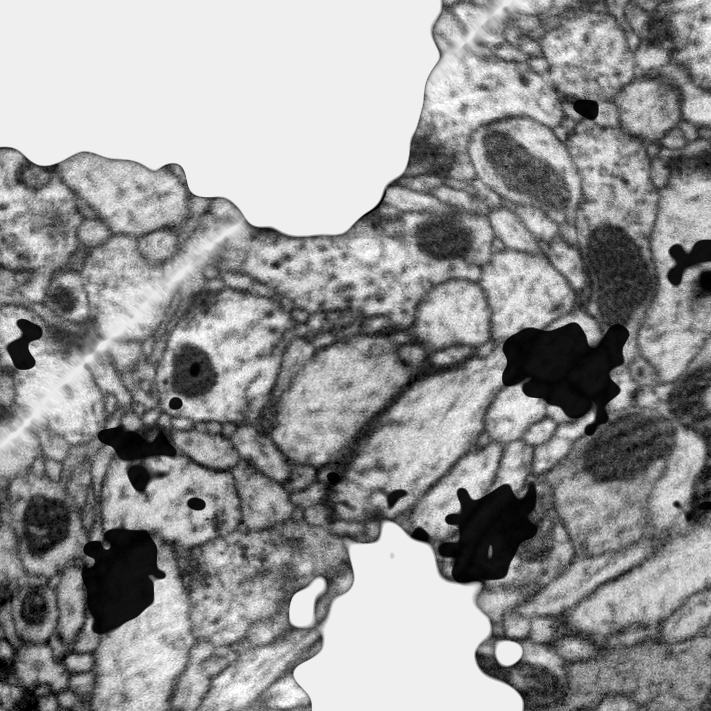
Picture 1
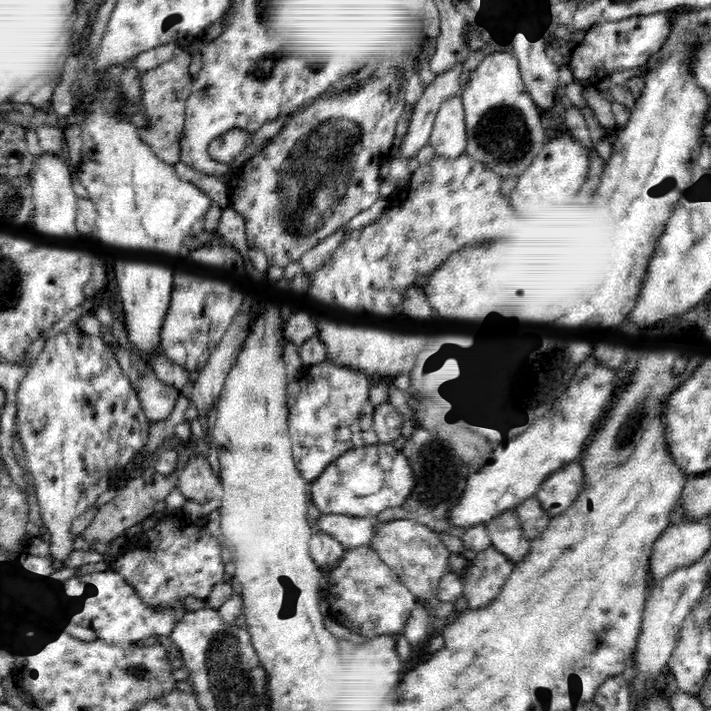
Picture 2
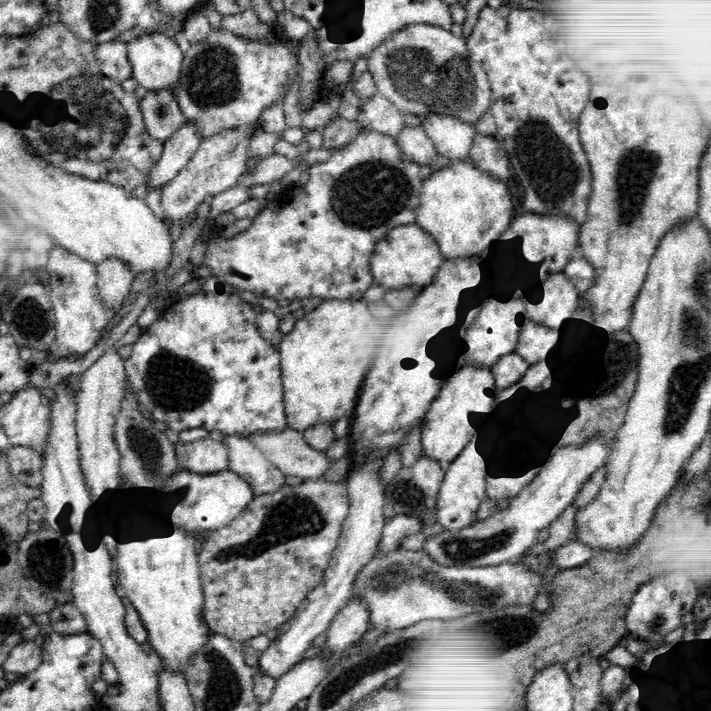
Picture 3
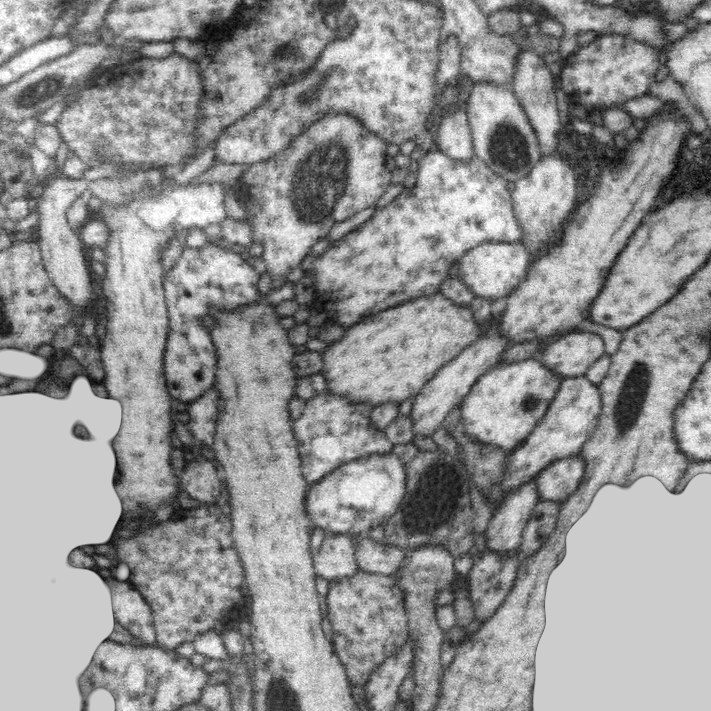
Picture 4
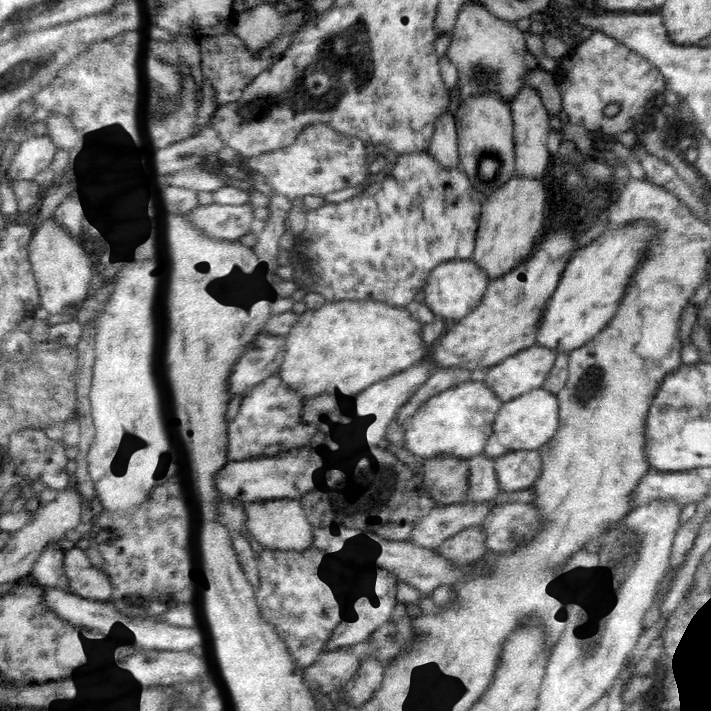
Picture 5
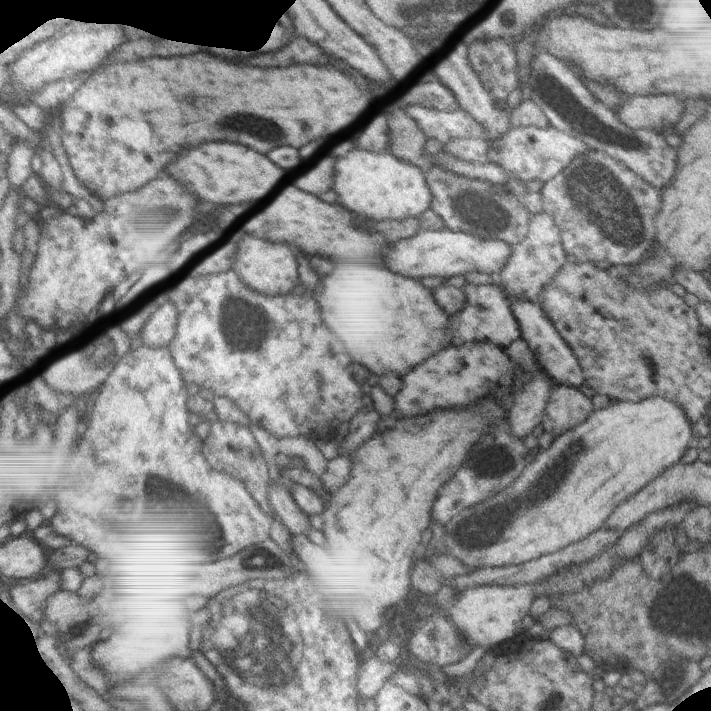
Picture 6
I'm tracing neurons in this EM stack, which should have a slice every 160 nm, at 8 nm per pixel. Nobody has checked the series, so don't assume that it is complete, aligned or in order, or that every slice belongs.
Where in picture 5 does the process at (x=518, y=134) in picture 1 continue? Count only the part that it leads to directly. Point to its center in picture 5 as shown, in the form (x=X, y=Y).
(x=487, y=49)

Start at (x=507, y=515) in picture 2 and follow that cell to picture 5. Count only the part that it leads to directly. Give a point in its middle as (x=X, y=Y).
(x=484, y=485)

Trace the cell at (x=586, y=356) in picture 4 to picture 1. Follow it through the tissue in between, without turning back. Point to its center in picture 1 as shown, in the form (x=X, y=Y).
(x=516, y=407)

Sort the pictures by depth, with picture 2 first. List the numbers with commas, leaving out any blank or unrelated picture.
2, 4, 5, 6, 3, 1

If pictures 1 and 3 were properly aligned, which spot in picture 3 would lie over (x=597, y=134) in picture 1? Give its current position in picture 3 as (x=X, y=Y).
(x=502, y=31)

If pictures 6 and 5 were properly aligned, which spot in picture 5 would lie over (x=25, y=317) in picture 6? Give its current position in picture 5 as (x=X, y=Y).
(x=596, y=49)

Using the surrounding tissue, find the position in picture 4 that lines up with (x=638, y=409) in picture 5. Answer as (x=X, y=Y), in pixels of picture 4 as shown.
(x=686, y=392)

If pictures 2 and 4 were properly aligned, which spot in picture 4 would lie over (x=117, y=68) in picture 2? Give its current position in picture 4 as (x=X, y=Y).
(x=110, y=54)

